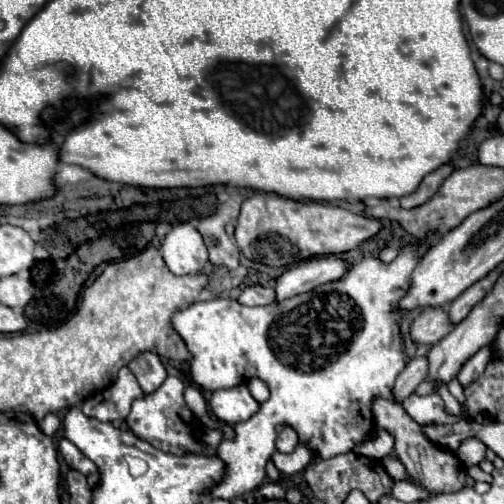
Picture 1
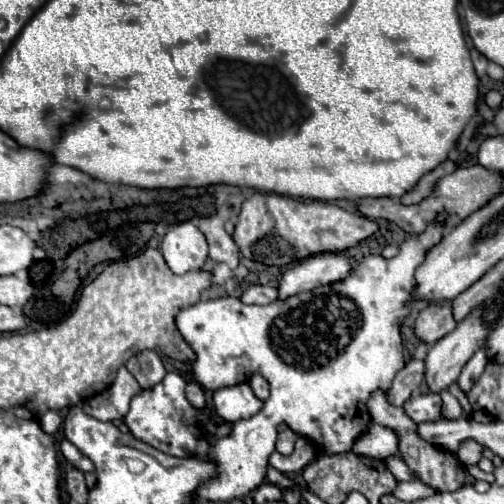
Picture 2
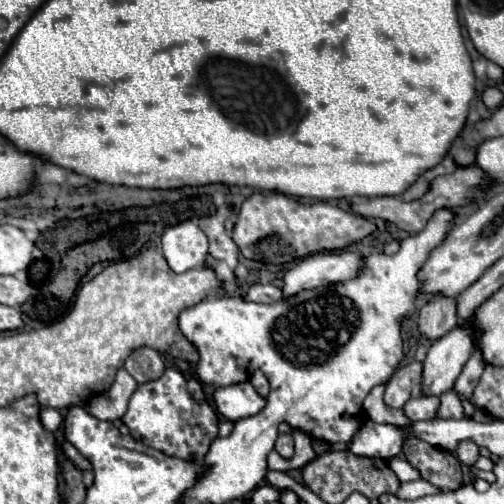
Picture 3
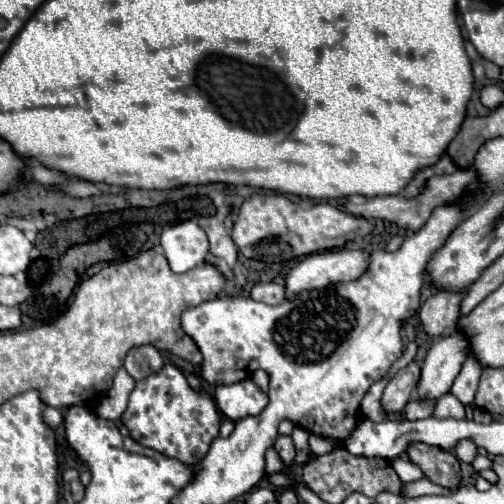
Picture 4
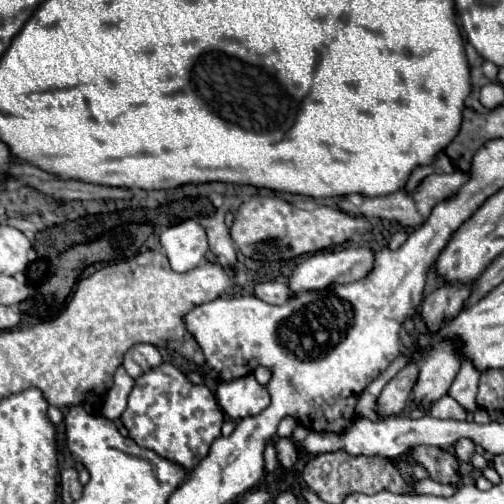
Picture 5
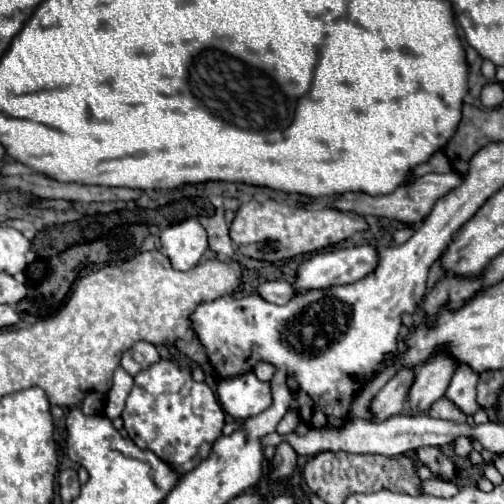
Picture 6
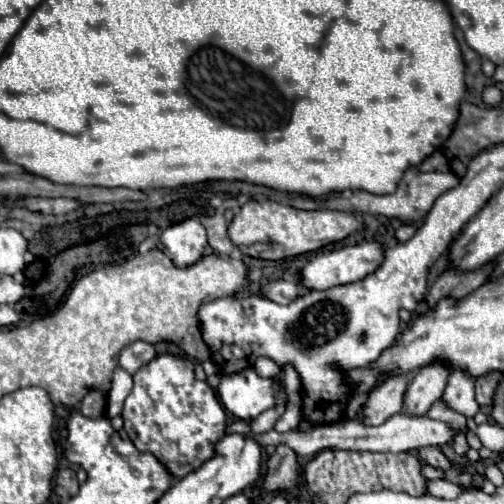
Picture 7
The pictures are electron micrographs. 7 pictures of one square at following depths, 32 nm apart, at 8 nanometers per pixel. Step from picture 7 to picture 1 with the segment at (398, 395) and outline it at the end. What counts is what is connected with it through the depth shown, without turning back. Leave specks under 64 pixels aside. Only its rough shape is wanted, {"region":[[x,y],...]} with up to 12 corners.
{"region":[[412,358],[396,380],[396,400],[404,400],[428,376],[428,358]]}

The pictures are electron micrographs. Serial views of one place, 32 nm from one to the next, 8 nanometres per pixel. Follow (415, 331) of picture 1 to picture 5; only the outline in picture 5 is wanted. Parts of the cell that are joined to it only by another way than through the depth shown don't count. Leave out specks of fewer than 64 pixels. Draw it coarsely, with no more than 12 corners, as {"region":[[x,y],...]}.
{"region":[[442,284],[420,314],[430,334],[460,314],[472,286]]}

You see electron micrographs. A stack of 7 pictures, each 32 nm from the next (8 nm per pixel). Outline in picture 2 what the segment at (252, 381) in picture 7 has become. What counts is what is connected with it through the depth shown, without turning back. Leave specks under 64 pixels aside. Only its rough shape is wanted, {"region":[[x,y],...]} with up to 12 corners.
{"region":[[244,382],[216,390],[212,408],[234,424],[254,416],[262,402]]}

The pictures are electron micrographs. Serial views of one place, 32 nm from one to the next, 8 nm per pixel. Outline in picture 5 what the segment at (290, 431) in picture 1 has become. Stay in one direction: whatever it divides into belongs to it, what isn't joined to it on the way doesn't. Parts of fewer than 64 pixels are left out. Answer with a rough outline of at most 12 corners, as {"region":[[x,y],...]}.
{"region":[[278,438],[276,452],[284,470],[290,470],[298,458],[290,438]]}

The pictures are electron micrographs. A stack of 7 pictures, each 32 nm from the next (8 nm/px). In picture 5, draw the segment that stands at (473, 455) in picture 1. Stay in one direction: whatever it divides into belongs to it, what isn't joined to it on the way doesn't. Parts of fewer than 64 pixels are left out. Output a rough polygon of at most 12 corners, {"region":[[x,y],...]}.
{"region":[[468,438],[456,442],[456,456],[470,462],[474,454],[474,442]]}

